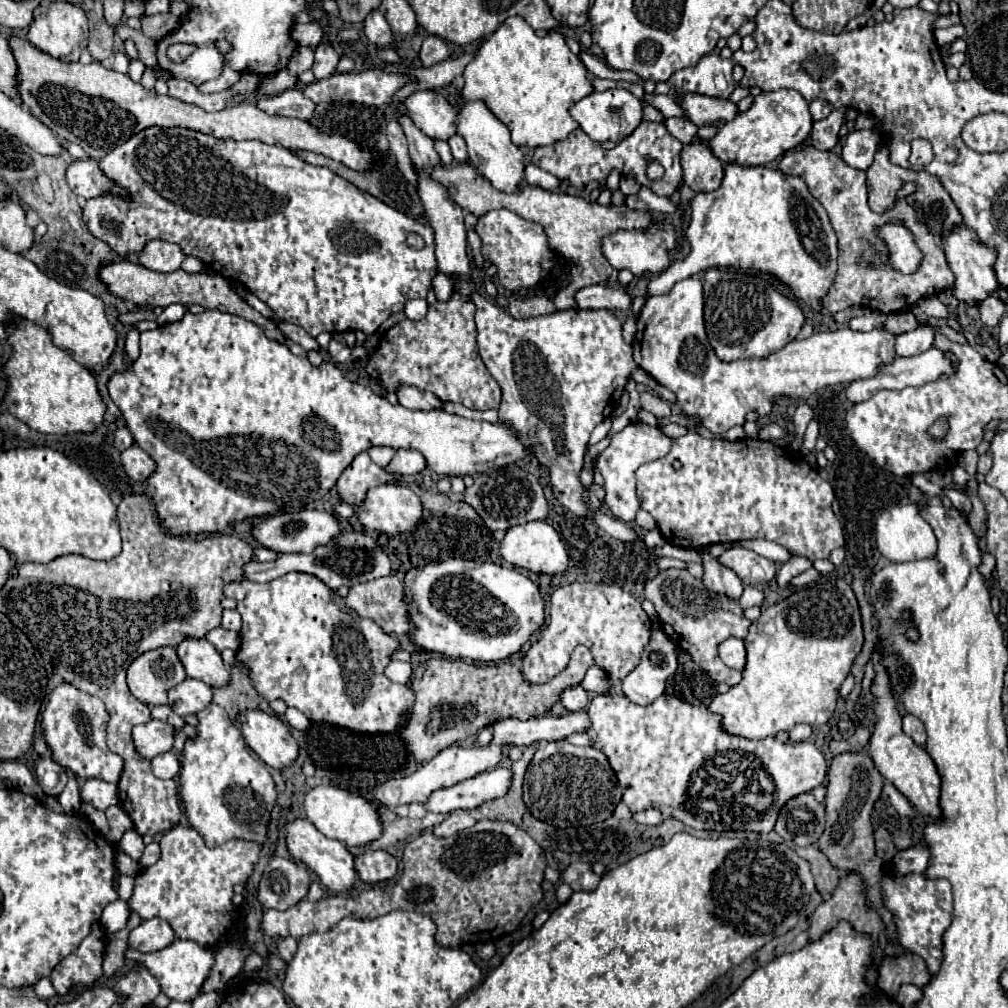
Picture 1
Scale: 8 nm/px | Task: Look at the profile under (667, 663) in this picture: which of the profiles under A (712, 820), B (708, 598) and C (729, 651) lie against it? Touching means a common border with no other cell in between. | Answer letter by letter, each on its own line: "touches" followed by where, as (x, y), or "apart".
A: touches (637, 703)
B: touches (666, 633)
C: apart

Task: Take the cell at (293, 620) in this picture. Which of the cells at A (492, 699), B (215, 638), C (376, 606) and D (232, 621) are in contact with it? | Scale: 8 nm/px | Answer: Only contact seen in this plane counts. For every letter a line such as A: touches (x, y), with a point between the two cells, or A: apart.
A: touches (414, 698)
B: touches (240, 641)
C: touches (368, 619)
D: touches (241, 619)

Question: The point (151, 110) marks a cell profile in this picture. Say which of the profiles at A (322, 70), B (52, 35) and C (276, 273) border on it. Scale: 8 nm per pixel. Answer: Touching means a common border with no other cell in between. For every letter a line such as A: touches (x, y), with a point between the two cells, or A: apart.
A: apart
B: touches (50, 55)
C: touches (202, 133)

